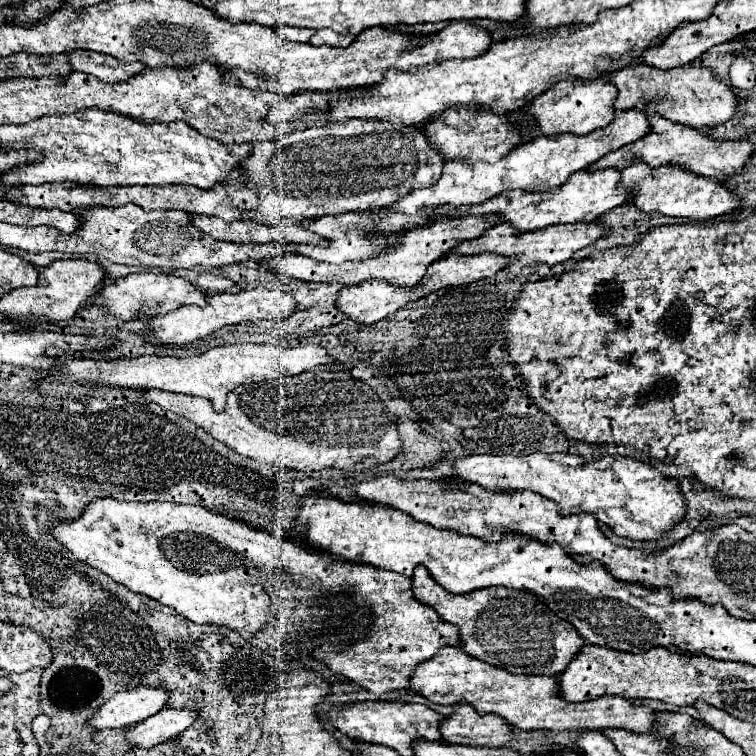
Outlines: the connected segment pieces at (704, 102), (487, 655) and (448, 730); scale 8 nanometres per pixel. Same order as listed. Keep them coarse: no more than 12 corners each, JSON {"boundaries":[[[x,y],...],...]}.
{"boundaries":[[[707,66],[611,74],[615,110],[693,128],[733,118],[739,98]],[[525,590],[413,594],[465,652],[511,674],[561,676],[585,644]],[[457,704],[441,722],[443,740],[503,748],[511,726],[497,714]]]}

